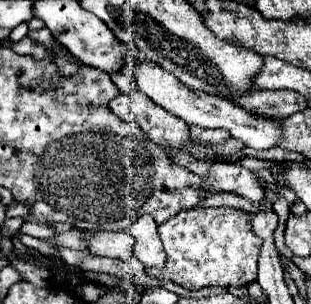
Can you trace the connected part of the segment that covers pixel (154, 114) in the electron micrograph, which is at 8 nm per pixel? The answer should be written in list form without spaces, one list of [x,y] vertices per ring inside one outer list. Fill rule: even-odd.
[[[135,92],[135,94],[117,94],[111,102],[109,102],[109,110],[115,112],[121,120],[127,120],[127,122],[135,122],[141,126],[141,130],[145,132],[147,138],[151,138],[155,144],[159,146],[169,146],[169,148],[177,148],[177,150],[185,150],[187,154],[191,154],[193,158],[197,160],[205,160],[205,162],[239,162],[241,158],[227,158],[227,154],[243,154],[243,148],[245,144],[235,140],[235,138],[229,138],[223,144],[223,154],[217,152],[217,146],[221,144],[201,144],[197,140],[193,140],[189,136],[189,124],[183,122],[181,118],[175,118],[171,112],[163,110],[161,106],[157,106],[155,102],[151,102],[151,98],[147,98],[143,92]]]

